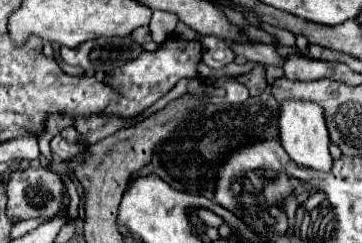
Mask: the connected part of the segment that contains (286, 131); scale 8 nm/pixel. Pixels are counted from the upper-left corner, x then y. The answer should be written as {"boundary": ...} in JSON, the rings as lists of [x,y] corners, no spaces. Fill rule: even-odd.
{"boundary":[[[285,99],[279,111],[279,137],[287,155],[303,167],[329,171],[333,157],[329,155],[329,133],[323,119],[323,107],[303,99]]]}

